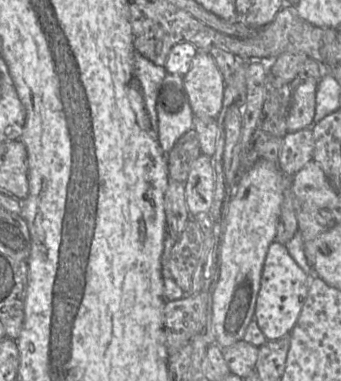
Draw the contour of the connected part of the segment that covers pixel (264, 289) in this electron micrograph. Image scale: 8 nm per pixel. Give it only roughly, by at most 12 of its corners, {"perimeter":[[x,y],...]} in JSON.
{"perimeter":[[274,240],[254,319],[267,341],[290,335],[308,276]]}

